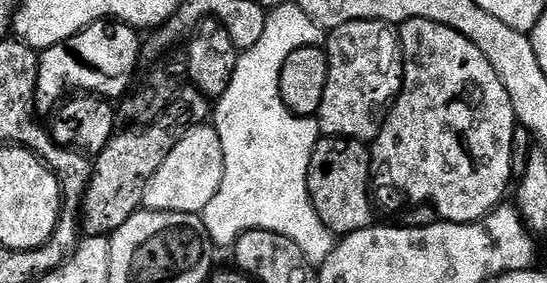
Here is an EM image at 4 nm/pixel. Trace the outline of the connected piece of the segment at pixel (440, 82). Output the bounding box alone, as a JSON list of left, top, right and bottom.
[371,18,519,224]

